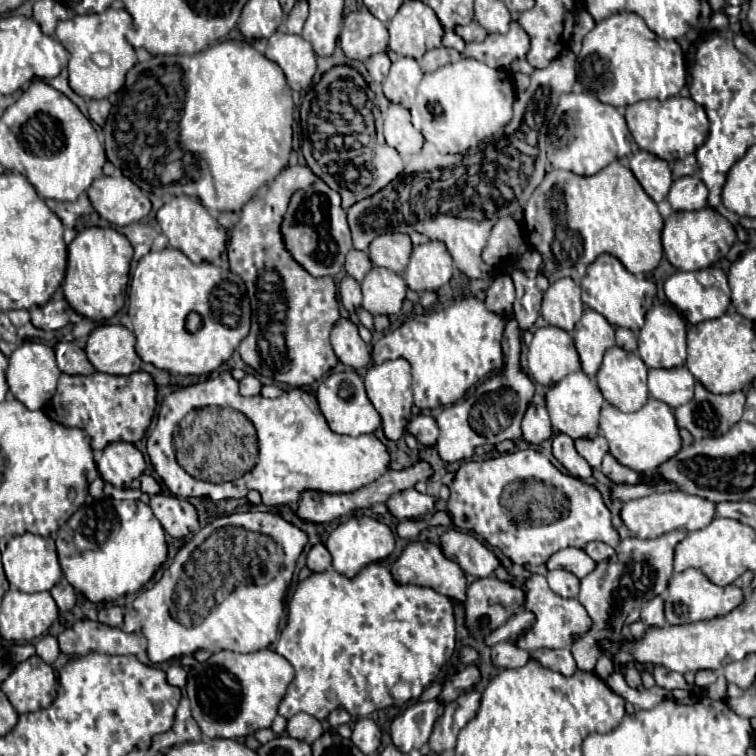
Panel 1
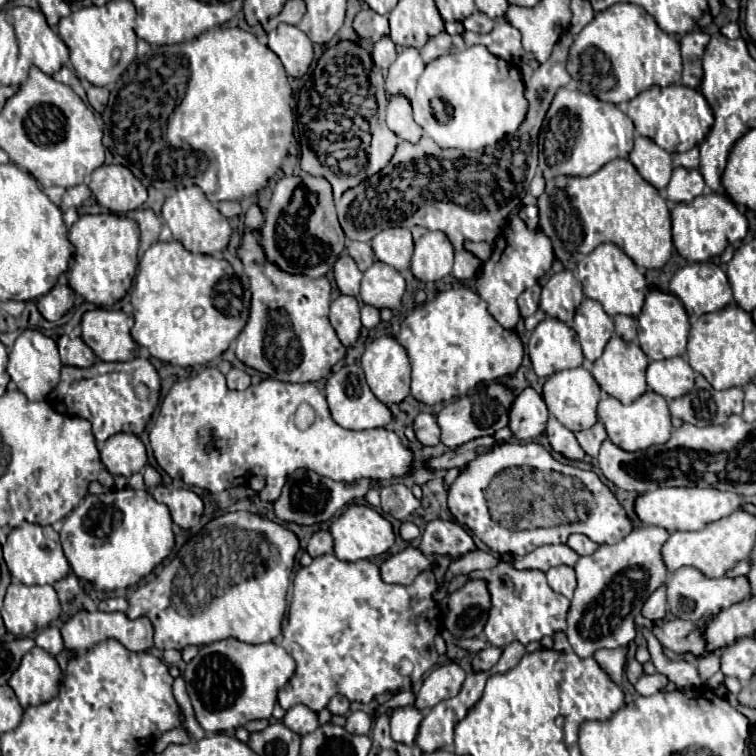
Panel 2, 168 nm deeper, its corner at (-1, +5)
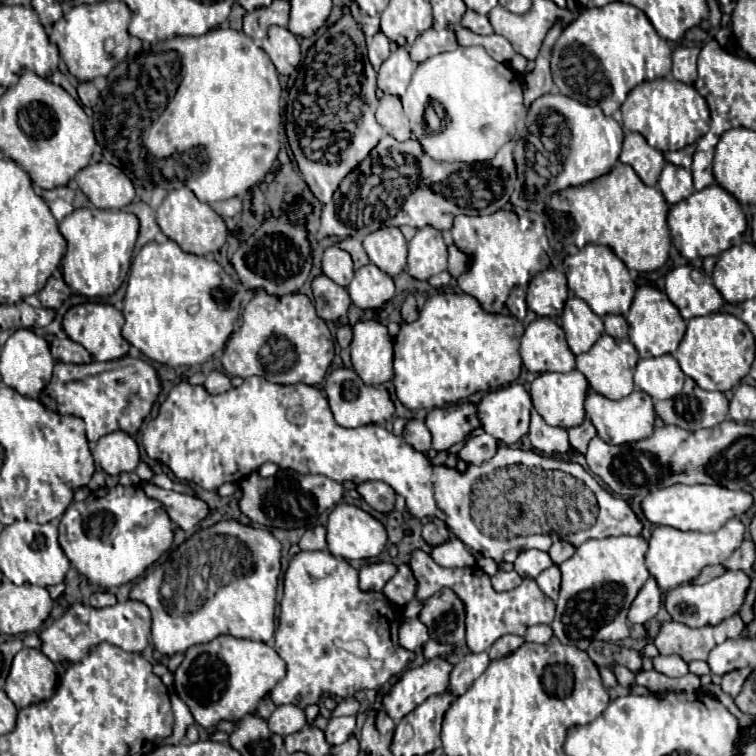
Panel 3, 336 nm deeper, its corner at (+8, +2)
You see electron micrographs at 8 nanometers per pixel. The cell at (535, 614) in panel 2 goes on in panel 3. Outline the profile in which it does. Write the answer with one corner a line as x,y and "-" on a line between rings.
414,550
410,554
410,562
408,564
410,564
410,568
414,572
414,578
416,578
416,598
418,600
426,600
426,598
432,596
432,592
438,592
442,586
448,586
464,602
464,608
466,608
466,644
468,644
468,648
472,652
486,652
504,634
524,636
524,632
526,632
528,626
534,626
534,624
550,624
554,620
554,602
538,588
536,580
532,580
532,578
524,578
522,584
516,590
498,594
498,592
494,592
488,574
478,566
452,569
442,568
426,552
422,552
422,550

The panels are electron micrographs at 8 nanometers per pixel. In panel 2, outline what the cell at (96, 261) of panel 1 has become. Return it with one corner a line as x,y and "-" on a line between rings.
113,213
83,215
69,229
69,241
75,245
75,257
69,265
69,287
97,307
111,307
123,299
137,271
137,223

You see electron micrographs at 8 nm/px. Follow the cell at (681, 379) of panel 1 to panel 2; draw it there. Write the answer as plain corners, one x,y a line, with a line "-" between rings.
683,357
651,361
647,367
647,385
667,401
673,401
693,389
695,373

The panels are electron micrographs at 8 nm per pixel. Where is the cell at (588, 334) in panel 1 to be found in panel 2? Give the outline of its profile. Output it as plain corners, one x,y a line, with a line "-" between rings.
585,297
575,313
573,329
579,337
585,359
597,361
607,341
613,337
613,319
603,311
597,301

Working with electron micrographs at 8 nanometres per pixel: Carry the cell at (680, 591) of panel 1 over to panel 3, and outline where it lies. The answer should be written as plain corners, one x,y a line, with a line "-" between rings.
726,570
724,576
718,576
706,584
680,584
680,586
676,586
674,590
670,590
666,594
664,604
666,604
666,610
670,612
672,620
676,620
676,622
682,622
682,624
694,626
694,628
706,626
706,624
716,626
740,610
740,606
744,604
748,586
750,586
750,576
746,572

